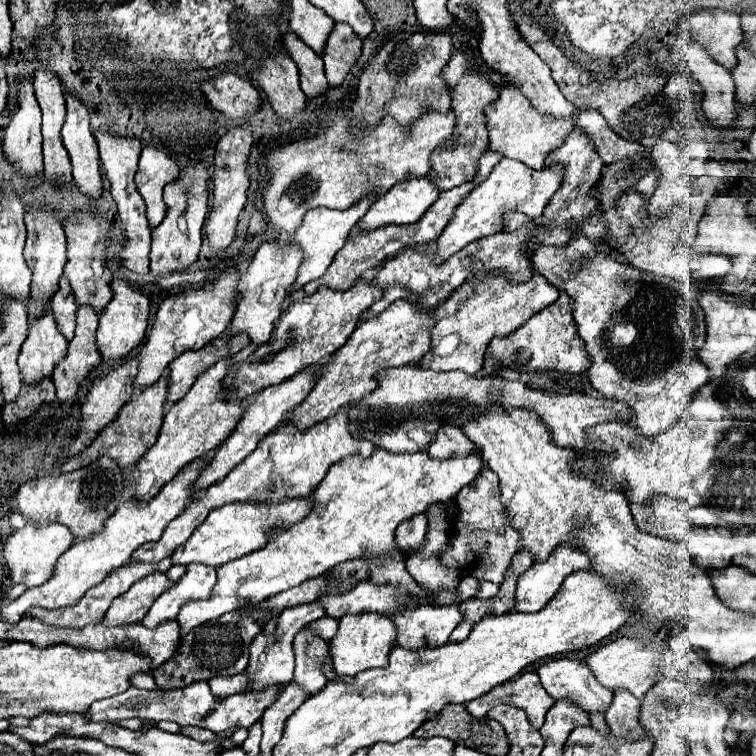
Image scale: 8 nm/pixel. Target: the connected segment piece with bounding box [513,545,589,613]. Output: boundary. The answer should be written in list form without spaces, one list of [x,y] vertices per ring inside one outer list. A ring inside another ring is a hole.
[[[561,545],[543,563],[533,563],[517,581],[517,603],[513,611],[537,613],[559,591],[561,583],[573,571],[589,567],[589,557],[571,545]]]

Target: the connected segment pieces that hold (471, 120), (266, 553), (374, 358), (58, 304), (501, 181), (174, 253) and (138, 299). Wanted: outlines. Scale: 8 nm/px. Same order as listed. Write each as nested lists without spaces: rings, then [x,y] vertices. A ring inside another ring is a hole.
[[[461,51],[455,53],[455,57],[443,69],[441,77],[449,87],[451,109],[457,115],[457,147],[453,147],[453,151],[433,151],[433,167],[429,169],[429,179],[437,185],[437,189],[445,191],[467,183],[477,173],[477,159],[481,159],[481,155],[485,155],[489,147],[483,109],[499,97],[499,89],[491,85],[485,75],[479,75],[475,71]]]
[[[379,447],[377,453],[369,457],[351,455],[349,459],[341,459],[341,463],[335,463],[317,485],[317,505],[303,521],[295,523],[287,531],[273,533],[267,547],[217,567],[213,595],[205,601],[193,599],[193,603],[185,603],[185,607],[177,613],[175,621],[181,627],[181,635],[187,635],[201,623],[219,619],[229,611],[237,611],[245,607],[245,603],[261,603],[263,599],[301,585],[307,579],[325,575],[337,563],[351,559],[382,559],[382,568],[378,562],[378,572],[370,565],[372,582],[398,587],[403,591],[395,593],[400,604],[413,599],[418,599],[421,605],[427,603],[428,592],[415,583],[406,570],[405,555],[397,551],[395,529],[401,521],[423,513],[431,503],[455,499],[457,493],[479,475],[481,465],[483,461],[477,453],[435,461],[427,455],[427,451],[395,455]]]
[[[395,301],[389,305],[381,315],[361,323],[349,341],[337,349],[327,363],[321,365],[321,375],[311,389],[311,393],[305,397],[301,405],[297,405],[289,415],[285,415],[285,423],[297,423],[301,431],[305,427],[313,427],[313,423],[321,423],[321,419],[327,419],[331,413],[341,409],[343,405],[353,405],[361,401],[365,395],[369,395],[377,387],[375,375],[389,367],[401,367],[411,365],[417,359],[421,359],[429,351],[429,327],[433,327],[431,313],[419,311],[409,301]]]
[[[61,279],[59,283],[59,291],[53,297],[51,303],[55,321],[57,321],[57,329],[65,335],[65,339],[73,339],[73,331],[75,331],[75,315],[77,315],[77,301],[73,297],[71,285],[67,279]]]
[[[501,159],[501,163],[497,163],[493,167],[491,175],[485,181],[481,181],[477,187],[473,187],[473,191],[469,191],[469,195],[465,195],[465,201],[461,201],[457,205],[457,209],[455,209],[449,225],[443,229],[441,237],[429,247],[435,255],[433,263],[441,265],[451,255],[461,251],[465,245],[469,245],[481,237],[497,233],[501,229],[501,215],[505,211],[521,211],[523,215],[529,215],[529,219],[539,217],[543,213],[545,205],[549,203],[551,195],[559,189],[559,185],[563,181],[561,171],[563,171],[561,167],[533,171],[519,161]]]
[[[183,171],[177,181],[163,189],[163,199],[167,203],[165,221],[153,229],[151,245],[151,273],[175,273],[187,269],[199,257],[201,247],[201,227],[207,213],[207,179],[209,171]]]
[[[113,281],[113,299],[99,315],[99,329],[97,329],[97,347],[103,355],[107,365],[117,363],[119,359],[127,357],[145,337],[145,329],[149,325],[149,297],[143,293],[133,291],[125,281]]]

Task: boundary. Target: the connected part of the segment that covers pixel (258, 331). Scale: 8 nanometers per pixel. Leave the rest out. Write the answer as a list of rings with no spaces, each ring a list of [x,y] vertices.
[[[281,241],[263,243],[249,263],[247,271],[239,279],[239,301],[235,305],[235,315],[229,327],[229,335],[247,333],[253,345],[263,345],[271,339],[281,307],[287,301],[287,289],[297,277],[297,269],[303,263],[303,253],[295,245],[283,245]]]

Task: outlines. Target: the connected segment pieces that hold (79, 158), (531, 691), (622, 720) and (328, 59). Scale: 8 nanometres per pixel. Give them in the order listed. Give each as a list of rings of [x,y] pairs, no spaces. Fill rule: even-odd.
[[[65,93],[67,121],[63,125],[63,143],[73,163],[73,179],[77,189],[89,199],[99,199],[103,193],[101,165],[97,141],[89,129],[89,113],[81,101]]]
[[[521,673],[515,679],[497,685],[487,695],[467,703],[467,711],[477,719],[485,719],[493,707],[513,705],[527,711],[531,725],[539,729],[545,723],[545,715],[553,703],[555,699],[543,689],[537,673]]]
[[[625,689],[615,691],[615,699],[605,713],[607,725],[613,735],[629,741],[645,737],[645,731],[639,725],[639,705],[641,701],[633,697],[629,691]]]
[[[345,23],[335,25],[323,53],[325,73],[331,87],[341,87],[347,73],[361,55],[361,47],[363,41],[357,35],[353,35],[353,29],[349,25]]]

